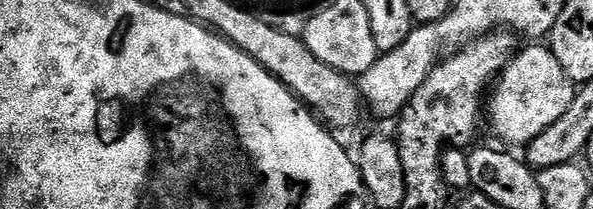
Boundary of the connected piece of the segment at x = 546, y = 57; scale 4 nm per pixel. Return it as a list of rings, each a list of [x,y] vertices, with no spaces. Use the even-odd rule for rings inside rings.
[[[523,46],[509,65],[504,68],[493,84],[488,95],[488,123],[490,119],[490,131],[498,139],[503,139],[506,143],[519,143],[525,145],[531,143],[548,125],[556,125],[560,117],[564,117],[568,105],[572,105],[576,84],[564,73],[560,61],[556,61],[553,51],[549,46],[526,47]]]

